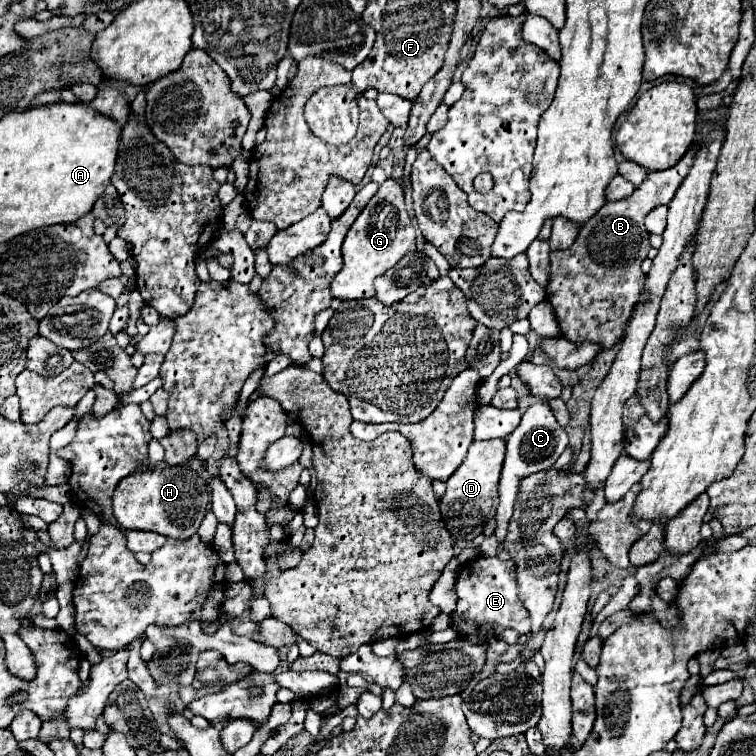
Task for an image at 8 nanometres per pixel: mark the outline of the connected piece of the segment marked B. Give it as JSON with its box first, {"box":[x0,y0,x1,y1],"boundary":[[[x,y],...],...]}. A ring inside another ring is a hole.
{"box":[547,145,695,349],"boundary":[[[695,145],[671,169],[649,171],[641,187],[627,199],[605,203],[577,235],[569,249],[551,251],[551,277],[547,285],[547,301],[555,311],[555,319],[565,339],[583,343],[597,341],[605,349],[617,345],[625,335],[625,325],[633,313],[639,293],[645,285],[641,263],[651,243],[643,219],[659,205],[669,205],[681,181],[689,173],[695,159]]]}

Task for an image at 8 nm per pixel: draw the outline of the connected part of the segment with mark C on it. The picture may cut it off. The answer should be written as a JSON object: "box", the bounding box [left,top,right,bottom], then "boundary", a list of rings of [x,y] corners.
{"box":[495,401,567,545],"boundary":[[[547,401],[533,403],[523,413],[521,425],[507,437],[507,457],[505,457],[505,465],[503,465],[503,473],[501,473],[501,481],[499,481],[499,507],[497,507],[497,515],[495,515],[495,521],[497,521],[495,537],[497,537],[499,545],[505,541],[509,519],[513,513],[513,503],[519,493],[521,479],[525,479],[531,473],[551,469],[555,465],[555,461],[559,459],[559,455],[565,451],[565,447],[567,447],[567,433],[557,423],[549,403]]]}

